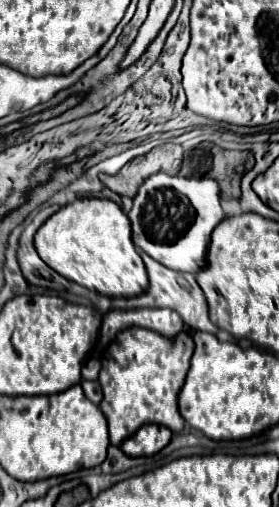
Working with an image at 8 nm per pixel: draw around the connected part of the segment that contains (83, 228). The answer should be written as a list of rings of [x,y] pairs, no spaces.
[[[77,199],[53,213],[35,235],[39,257],[65,279],[99,291],[107,297],[135,297],[147,285],[145,265],[131,241],[131,225],[127,215],[109,199]]]

